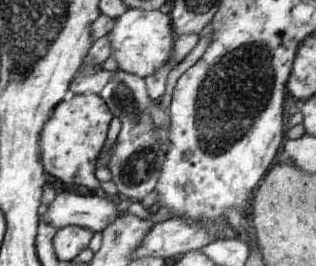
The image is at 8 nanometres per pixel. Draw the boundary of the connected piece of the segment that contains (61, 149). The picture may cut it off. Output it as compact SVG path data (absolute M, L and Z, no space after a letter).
M96 93L77 94L60 101L40 135L41 160L46 175L55 176L64 184L86 186L93 192L101 192L100 182L94 177L94 164L106 142L112 115L109 105Z

